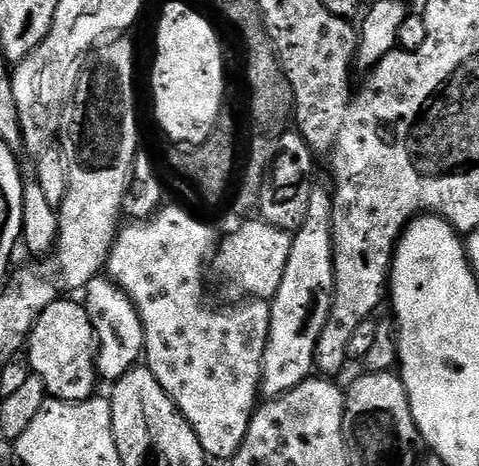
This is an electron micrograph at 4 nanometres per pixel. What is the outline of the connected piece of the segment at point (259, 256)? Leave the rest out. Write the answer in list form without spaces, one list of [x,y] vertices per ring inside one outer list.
[[[246,220],[235,234],[219,241],[212,258],[212,278],[218,281],[218,294],[230,300],[272,300],[277,295],[288,256],[292,252],[294,236],[261,220]]]

